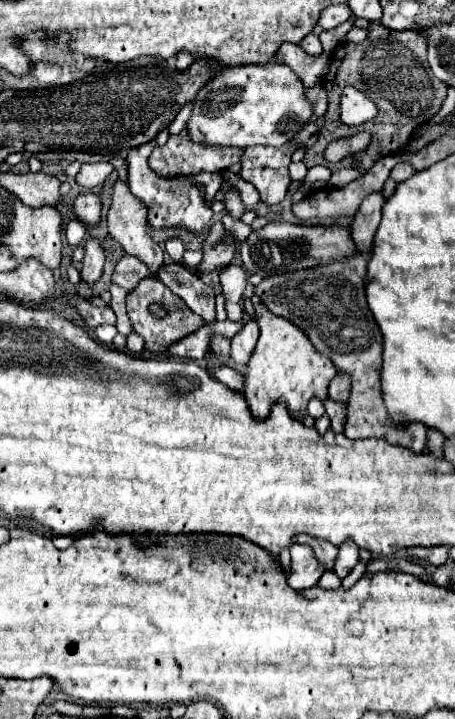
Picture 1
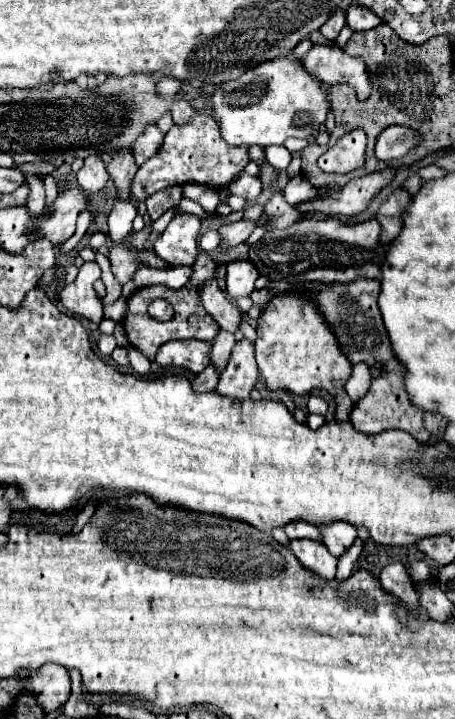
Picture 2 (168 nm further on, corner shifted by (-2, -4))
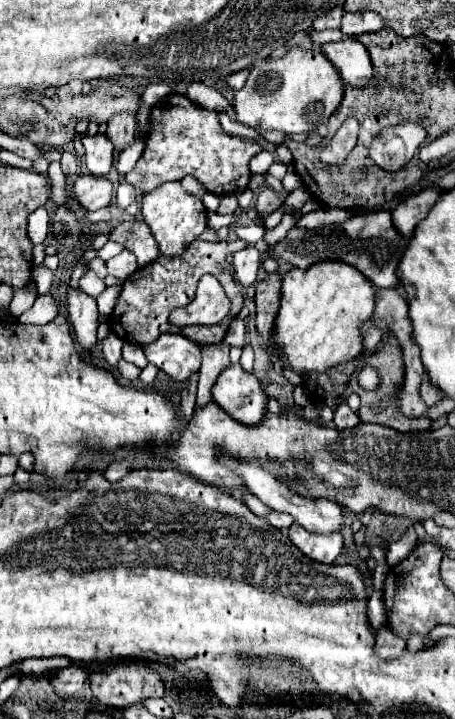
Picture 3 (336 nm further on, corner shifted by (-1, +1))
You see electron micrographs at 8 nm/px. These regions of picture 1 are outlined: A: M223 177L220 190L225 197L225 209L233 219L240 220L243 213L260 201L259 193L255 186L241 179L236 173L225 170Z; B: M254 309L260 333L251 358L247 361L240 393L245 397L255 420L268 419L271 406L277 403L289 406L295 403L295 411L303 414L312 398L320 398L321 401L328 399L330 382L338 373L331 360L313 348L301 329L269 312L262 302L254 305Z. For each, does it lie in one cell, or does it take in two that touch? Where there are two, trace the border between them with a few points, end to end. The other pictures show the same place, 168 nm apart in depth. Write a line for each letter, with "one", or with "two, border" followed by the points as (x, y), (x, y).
A: two, border (224, 179), (227, 178), (236, 187), (240, 199), (248, 209)
B: one

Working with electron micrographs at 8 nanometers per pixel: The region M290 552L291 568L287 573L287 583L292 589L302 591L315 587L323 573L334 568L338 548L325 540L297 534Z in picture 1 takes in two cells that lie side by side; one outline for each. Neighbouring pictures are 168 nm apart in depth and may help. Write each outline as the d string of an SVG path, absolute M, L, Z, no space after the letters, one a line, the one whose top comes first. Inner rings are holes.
M297 534L294 538L294 542L310 545L317 560L319 560L321 566L327 571L331 571L334 568L335 561L337 560L338 548L335 548L331 543L306 534Z
M294 542L290 552L291 568L287 573L289 587L296 591L315 587L326 569L317 560L311 546Z

